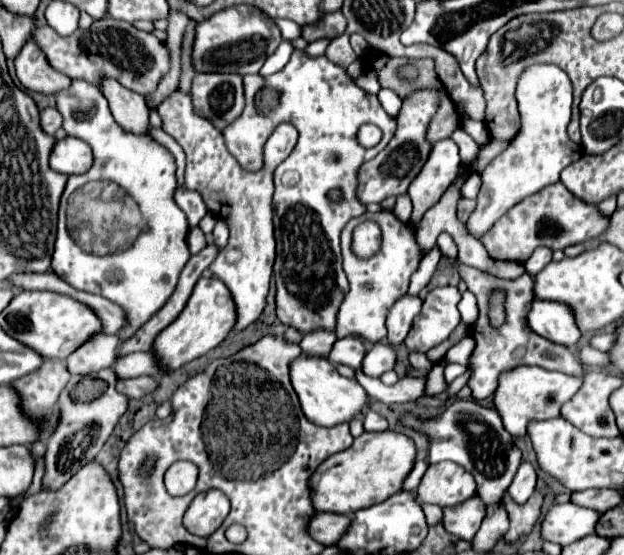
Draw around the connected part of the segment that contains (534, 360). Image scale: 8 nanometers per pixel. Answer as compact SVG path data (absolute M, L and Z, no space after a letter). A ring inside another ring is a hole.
M455 262L455 266L459 270L459 276L463 276L463 280L467 282L467 288L475 294L477 306L479 306L479 318L469 328L469 336L475 340L475 350L467 364L467 370L471 372L467 386L471 388L475 400L493 396L497 390L497 384L499 384L499 376L517 366L541 366L545 370L559 370L565 374L583 374L581 364L575 360L575 356L569 348L553 344L553 342L533 334L533 330L529 330L527 314L529 314L529 306L535 298L533 298L533 278L527 272L523 276L519 276L517 280L503 280L503 278L497 278L483 270L477 270L477 268L461 266L459 262ZM493 288L503 288L507 294L507 302L505 302L507 322L499 330L493 330L487 322L487 296L489 296L489 290L493 290Z

